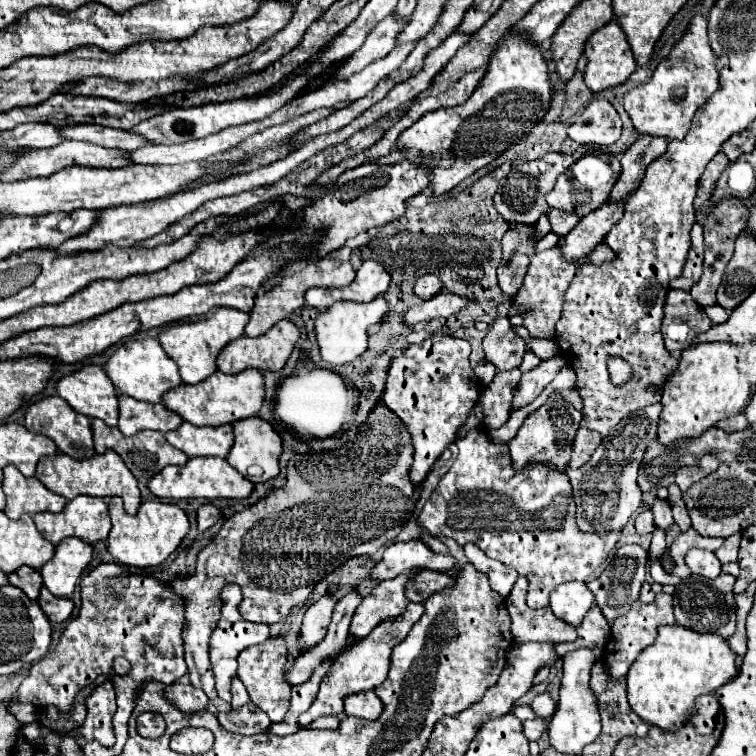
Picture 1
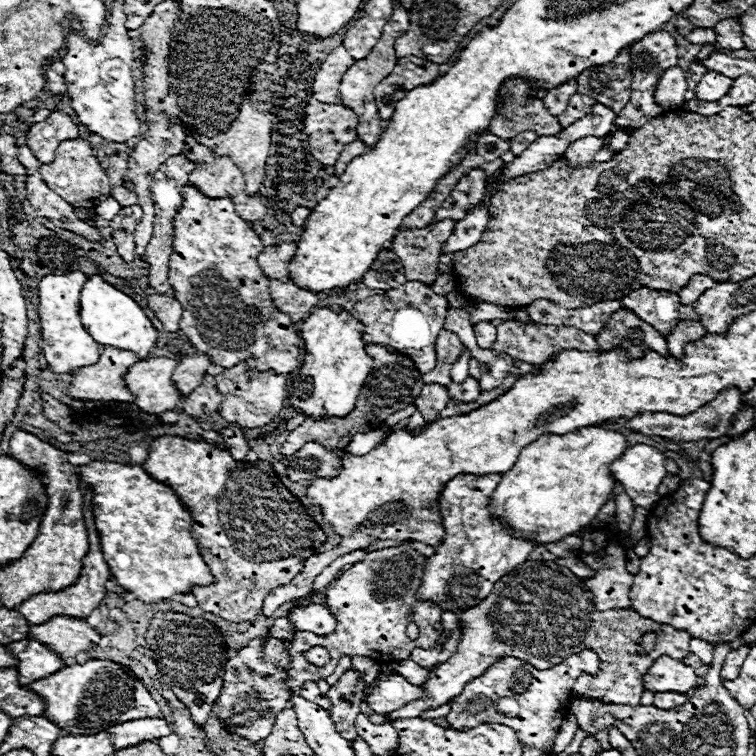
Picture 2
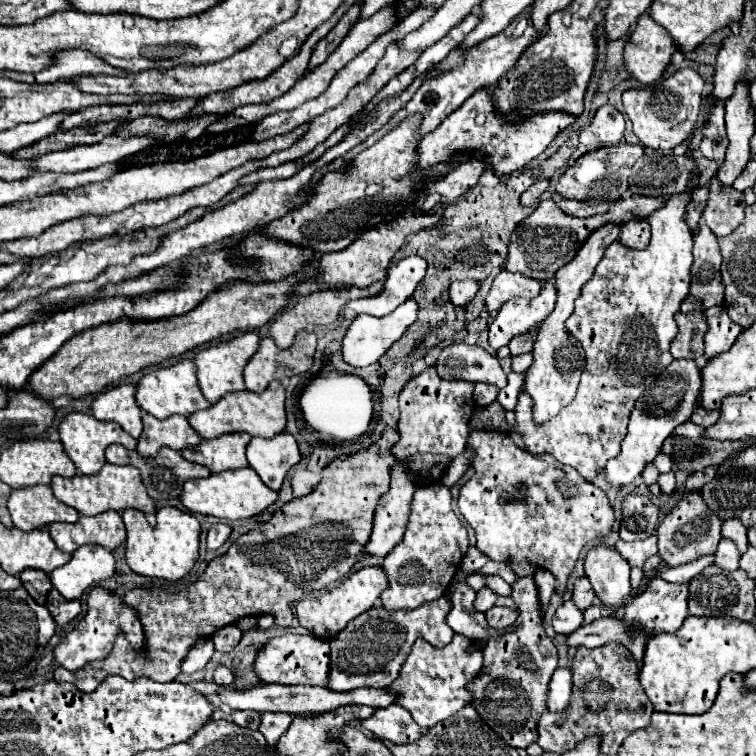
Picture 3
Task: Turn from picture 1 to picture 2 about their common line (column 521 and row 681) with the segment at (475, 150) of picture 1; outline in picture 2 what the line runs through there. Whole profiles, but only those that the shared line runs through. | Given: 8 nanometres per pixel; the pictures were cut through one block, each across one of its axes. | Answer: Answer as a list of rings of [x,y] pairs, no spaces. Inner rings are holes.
[[[88,660],[84,664],[72,664],[44,680],[28,684],[28,688],[44,698],[44,714],[66,734],[96,734],[120,722],[138,720],[144,716],[164,716],[136,674],[112,660]]]

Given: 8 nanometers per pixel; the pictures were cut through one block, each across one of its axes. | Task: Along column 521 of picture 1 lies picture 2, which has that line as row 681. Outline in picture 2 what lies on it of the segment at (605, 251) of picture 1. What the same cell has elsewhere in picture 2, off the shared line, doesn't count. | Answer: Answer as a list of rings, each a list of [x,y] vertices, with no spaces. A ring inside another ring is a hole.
[[[410,542],[402,546],[382,548],[368,552],[364,560],[356,562],[350,570],[342,572],[334,586],[326,588],[326,606],[338,620],[336,632],[330,636],[316,636],[312,632],[298,632],[292,642],[288,642],[290,654],[292,654],[292,668],[288,676],[290,688],[300,688],[308,680],[326,678],[334,672],[338,658],[342,654],[348,656],[368,656],[376,660],[378,664],[388,662],[400,662],[406,660],[412,652],[412,648],[432,648],[436,642],[442,642],[446,638],[444,628],[440,628],[440,616],[442,608],[438,604],[416,600],[416,592],[424,578],[424,556],[418,554]],[[408,608],[410,618],[420,630],[420,640],[410,640],[406,636],[406,622],[408,622]],[[322,646],[330,652],[330,662],[324,668],[316,668],[310,664],[302,654],[308,652],[308,648]]]

